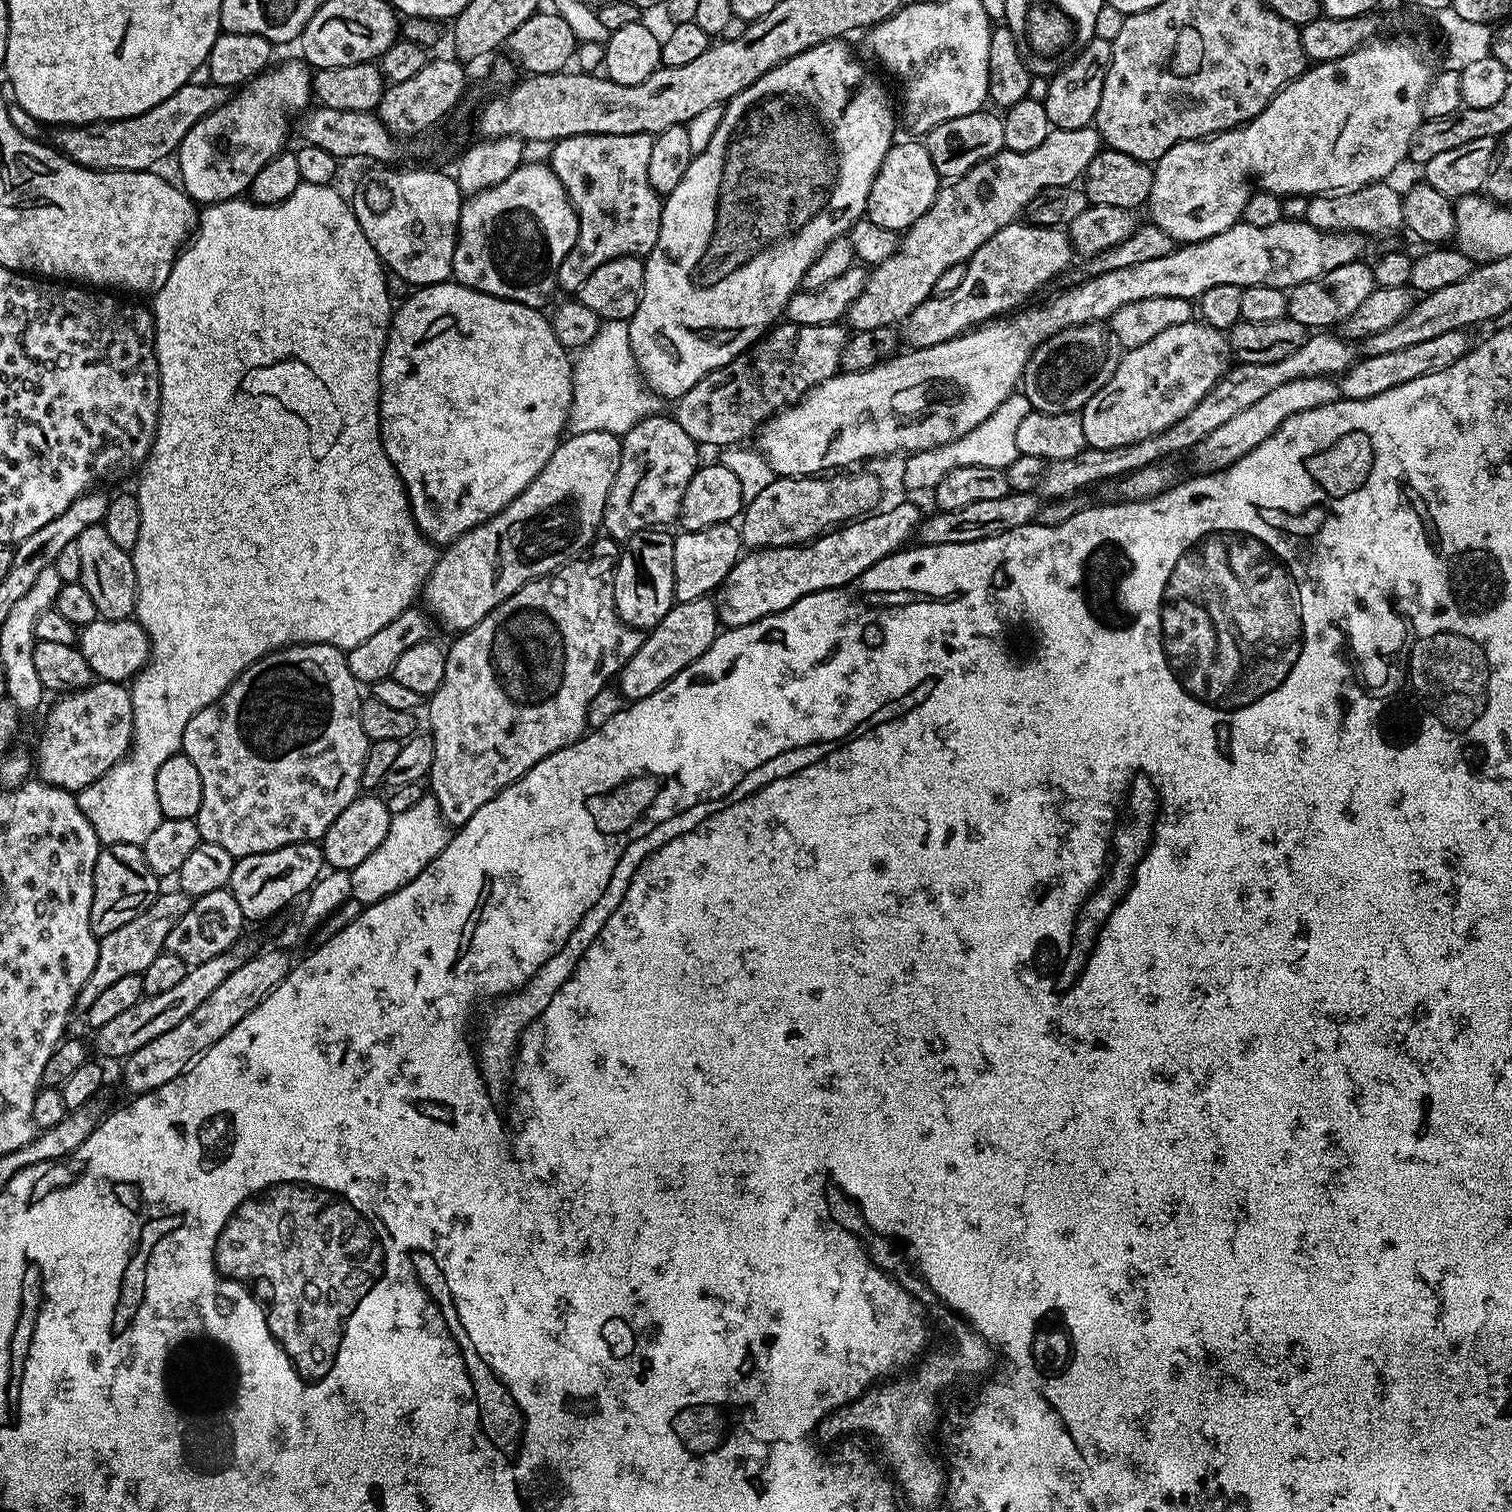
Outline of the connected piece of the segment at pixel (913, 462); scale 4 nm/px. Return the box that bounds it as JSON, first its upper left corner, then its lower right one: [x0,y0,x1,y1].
[900,390,1033,492]

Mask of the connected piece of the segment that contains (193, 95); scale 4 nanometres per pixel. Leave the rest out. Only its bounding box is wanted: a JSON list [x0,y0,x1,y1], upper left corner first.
[51,83,230,172]

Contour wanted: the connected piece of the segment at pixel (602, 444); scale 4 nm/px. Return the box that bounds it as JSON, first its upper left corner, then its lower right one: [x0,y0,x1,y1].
[422,432,621,634]

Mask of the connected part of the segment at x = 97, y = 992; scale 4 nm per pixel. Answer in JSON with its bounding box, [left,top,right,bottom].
[75,890,193,1014]

